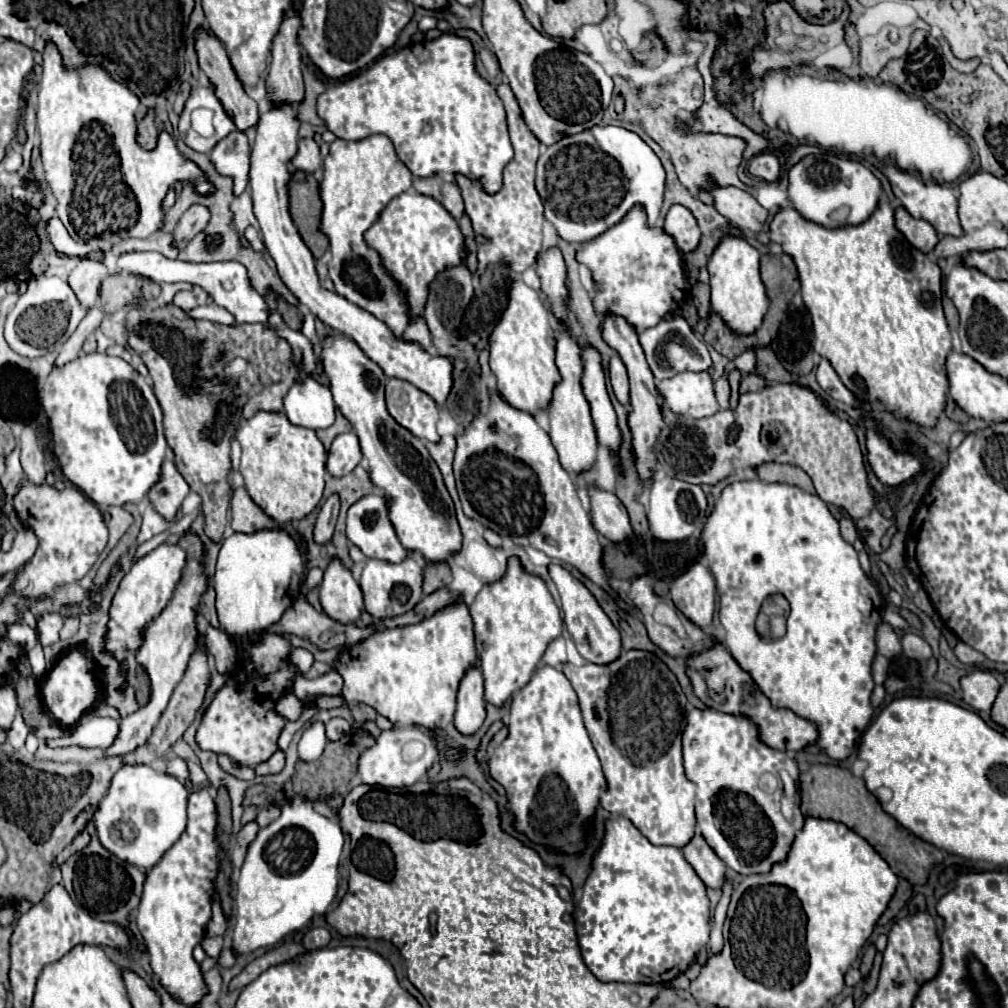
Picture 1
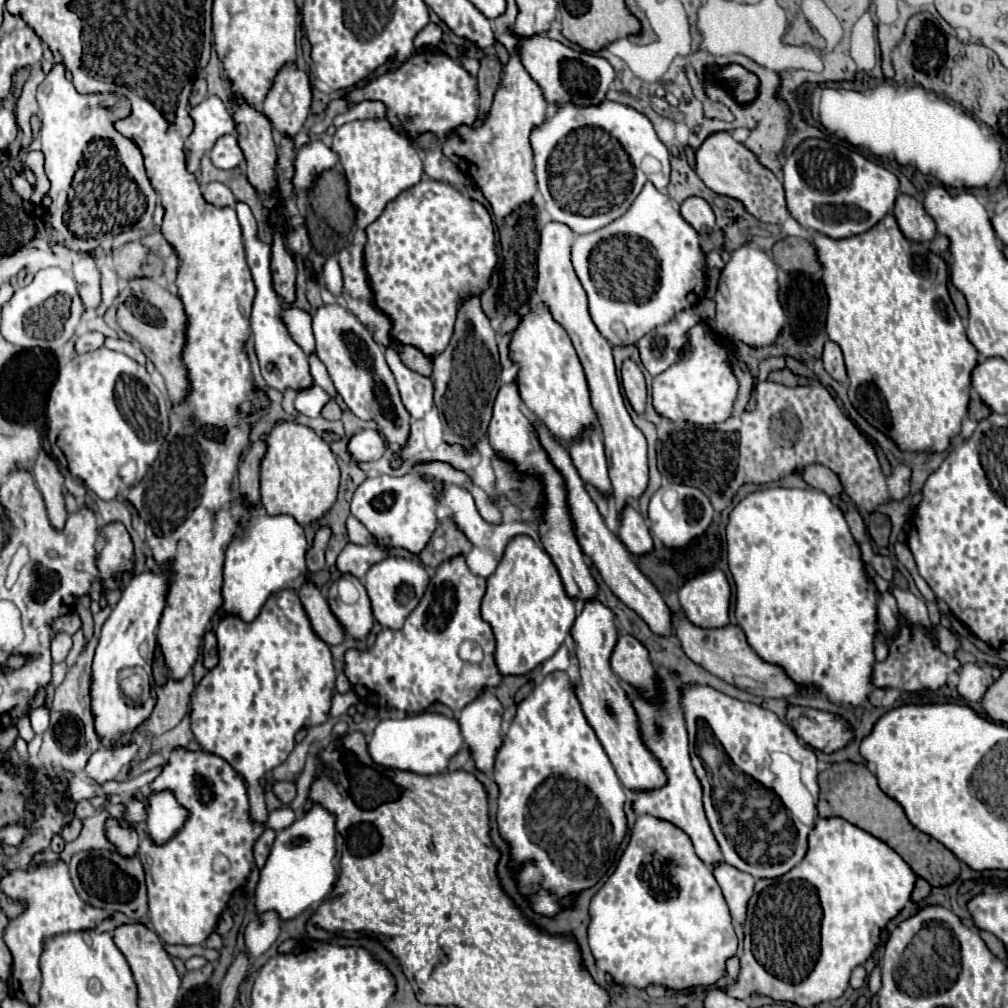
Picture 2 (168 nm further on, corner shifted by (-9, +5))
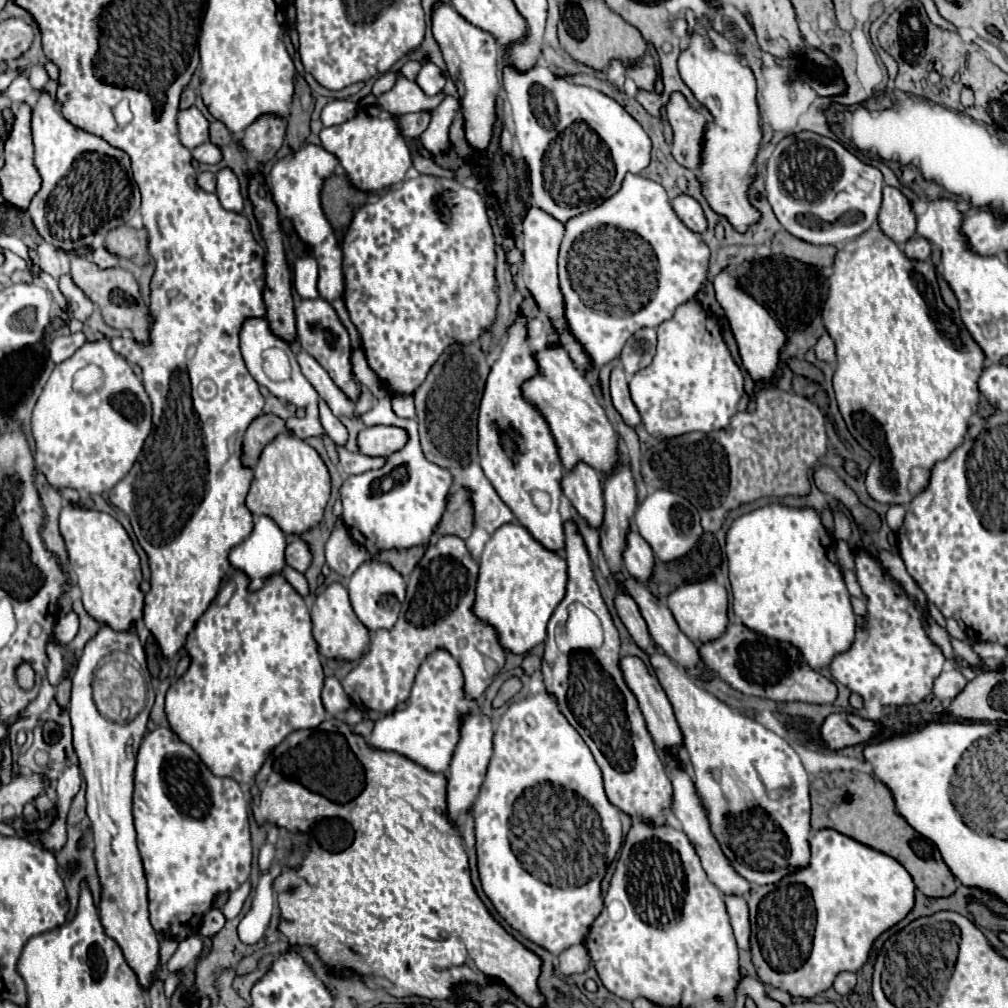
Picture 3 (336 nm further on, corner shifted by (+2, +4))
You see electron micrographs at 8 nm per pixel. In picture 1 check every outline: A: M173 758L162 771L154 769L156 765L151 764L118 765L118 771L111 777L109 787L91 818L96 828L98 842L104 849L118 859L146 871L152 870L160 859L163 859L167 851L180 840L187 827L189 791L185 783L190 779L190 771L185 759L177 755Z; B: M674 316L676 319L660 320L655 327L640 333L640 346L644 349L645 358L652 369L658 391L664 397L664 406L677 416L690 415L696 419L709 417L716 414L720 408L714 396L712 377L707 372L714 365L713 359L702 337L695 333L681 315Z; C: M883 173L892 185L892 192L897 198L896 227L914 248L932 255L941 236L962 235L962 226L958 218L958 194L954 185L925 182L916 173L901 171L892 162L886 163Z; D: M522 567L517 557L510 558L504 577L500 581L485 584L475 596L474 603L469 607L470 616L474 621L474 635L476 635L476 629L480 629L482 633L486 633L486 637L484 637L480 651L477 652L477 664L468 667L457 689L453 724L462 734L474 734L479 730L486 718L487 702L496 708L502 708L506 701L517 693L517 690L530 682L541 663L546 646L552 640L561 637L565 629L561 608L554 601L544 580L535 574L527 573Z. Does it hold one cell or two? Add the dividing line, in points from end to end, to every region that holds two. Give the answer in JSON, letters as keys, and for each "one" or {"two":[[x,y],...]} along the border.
{"A":{"two":[[165,767],[169,774],[172,774],[184,784]]},"B":{"two":[[706,372],[683,370],[670,378],[663,378],[657,382]]},"C":{"two":[[898,205],[902,205],[916,218],[927,220],[940,236]]},"D":{"two":[[478,663],[482,676],[483,697],[486,702]]}}

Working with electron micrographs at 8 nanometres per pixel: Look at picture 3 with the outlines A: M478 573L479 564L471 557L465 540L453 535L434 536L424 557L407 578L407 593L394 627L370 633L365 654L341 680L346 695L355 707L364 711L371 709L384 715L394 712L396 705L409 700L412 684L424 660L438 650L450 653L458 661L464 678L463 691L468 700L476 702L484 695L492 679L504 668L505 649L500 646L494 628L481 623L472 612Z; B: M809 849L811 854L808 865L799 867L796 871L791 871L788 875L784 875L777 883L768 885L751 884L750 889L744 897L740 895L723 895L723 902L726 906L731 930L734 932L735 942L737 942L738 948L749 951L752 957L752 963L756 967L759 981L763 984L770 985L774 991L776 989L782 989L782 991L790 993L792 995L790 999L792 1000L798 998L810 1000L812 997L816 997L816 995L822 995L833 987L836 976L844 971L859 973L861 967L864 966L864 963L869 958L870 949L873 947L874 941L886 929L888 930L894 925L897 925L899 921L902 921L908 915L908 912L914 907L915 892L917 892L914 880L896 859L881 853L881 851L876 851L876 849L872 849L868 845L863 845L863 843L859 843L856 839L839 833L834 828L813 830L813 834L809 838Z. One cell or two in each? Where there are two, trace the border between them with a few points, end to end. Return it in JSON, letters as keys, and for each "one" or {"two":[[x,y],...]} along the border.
{"A":"one","B":{"two":[[744,897],[749,920],[748,950]]}}

